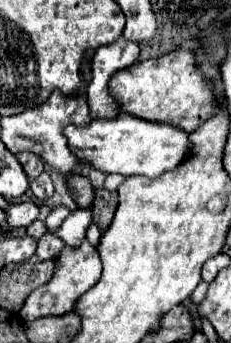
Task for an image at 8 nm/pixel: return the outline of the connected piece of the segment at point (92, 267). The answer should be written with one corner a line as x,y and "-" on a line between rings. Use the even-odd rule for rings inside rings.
85,241
79,249
65,247
65,249
61,251
61,255
55,259
55,275
53,275
53,279
51,279
47,285
35,289
35,291
27,297
23,309
19,311
19,317
21,317
25,323
29,323
29,321
35,321
35,319
39,319
39,317
69,313
69,311
73,309
75,301
83,295
83,291
91,289
91,287
99,281
99,277
101,277
101,259
99,259
97,249
95,249
91,243

